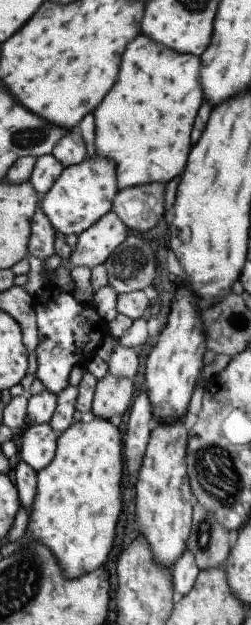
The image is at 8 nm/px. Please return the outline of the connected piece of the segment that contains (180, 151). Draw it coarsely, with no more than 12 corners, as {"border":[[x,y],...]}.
{"border":[[137,35],[92,111],[119,190],[185,169],[199,59]]}

